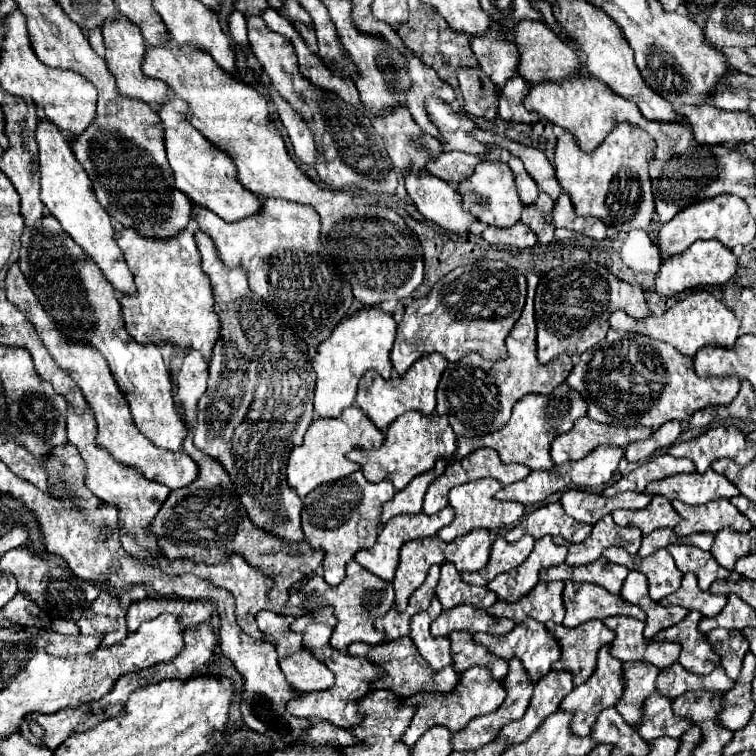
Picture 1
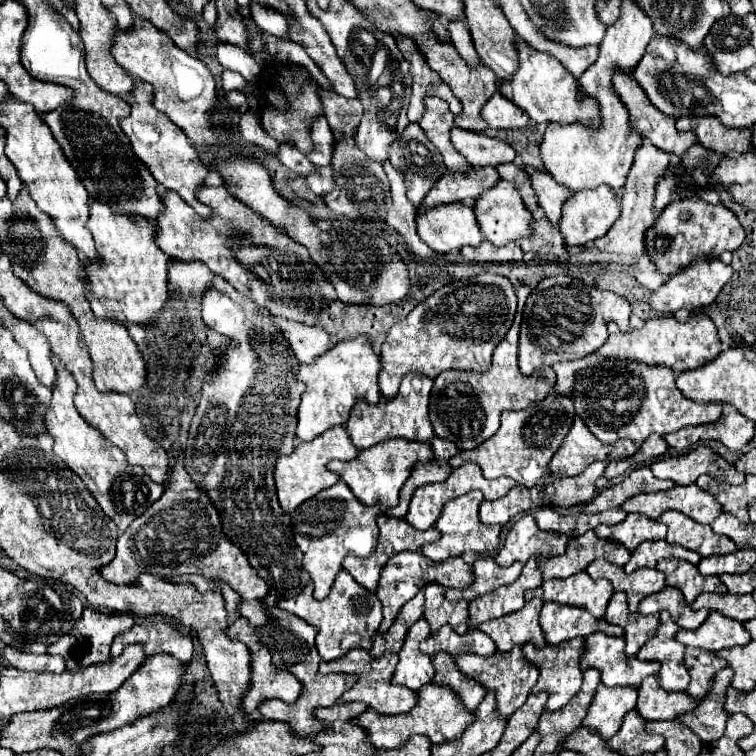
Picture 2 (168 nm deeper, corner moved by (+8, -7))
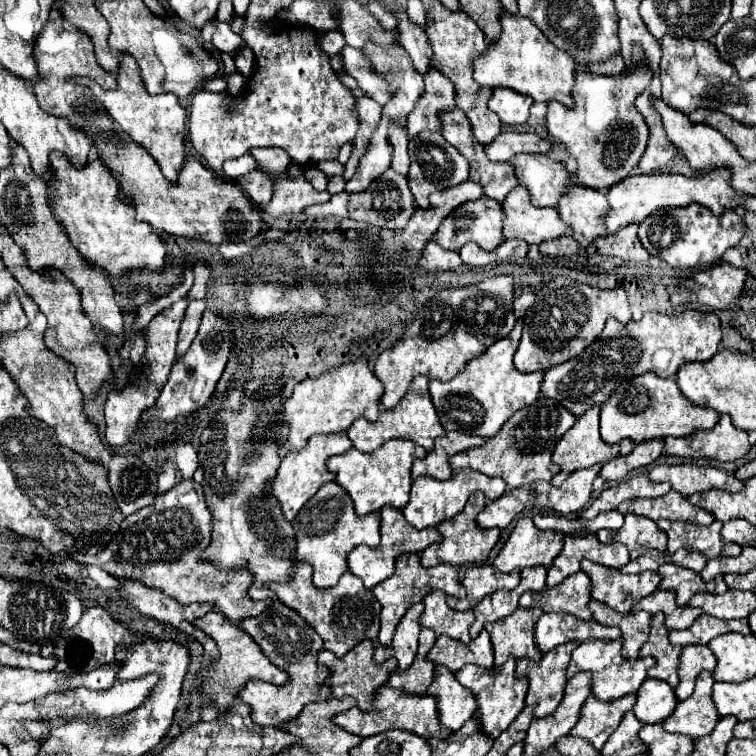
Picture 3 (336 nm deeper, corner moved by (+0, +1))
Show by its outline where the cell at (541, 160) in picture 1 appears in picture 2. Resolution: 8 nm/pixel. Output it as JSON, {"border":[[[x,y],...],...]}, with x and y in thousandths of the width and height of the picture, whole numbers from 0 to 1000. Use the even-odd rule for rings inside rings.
{"border":[[[702,221],[694,224],[702,234],[702,242],[708,245],[710,261],[713,261],[713,271],[721,282],[721,287],[729,292],[729,298],[739,300],[742,292],[742,276],[747,271],[747,266],[755,261],[755,253],[739,242],[734,242],[734,237],[726,229],[713,229]]]}

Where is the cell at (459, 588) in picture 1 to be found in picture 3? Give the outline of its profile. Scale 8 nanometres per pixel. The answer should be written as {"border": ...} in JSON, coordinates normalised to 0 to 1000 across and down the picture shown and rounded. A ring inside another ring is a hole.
{"border":[[[581,779],[570,782],[562,792],[562,811],[557,813],[557,827],[575,832],[578,840],[591,840],[610,851],[620,851],[620,829],[626,824],[626,808],[602,808],[589,798],[589,784]]]}

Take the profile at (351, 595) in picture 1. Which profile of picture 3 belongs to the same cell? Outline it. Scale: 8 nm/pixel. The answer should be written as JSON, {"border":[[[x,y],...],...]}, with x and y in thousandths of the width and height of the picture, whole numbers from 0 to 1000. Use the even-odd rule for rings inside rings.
{"border":[[[396,742],[390,747],[390,758],[385,758],[385,769],[380,771],[358,771],[353,774],[361,779],[380,803],[390,806],[425,843],[427,843],[427,856],[443,864],[443,869],[454,869],[462,858],[467,858],[475,848],[496,848],[501,837],[501,813],[504,813],[504,800],[496,792],[496,787],[483,779],[483,774],[470,763],[464,755],[459,755],[451,769],[443,776],[435,779],[422,779],[414,774],[414,753],[406,747],[406,742]]]}

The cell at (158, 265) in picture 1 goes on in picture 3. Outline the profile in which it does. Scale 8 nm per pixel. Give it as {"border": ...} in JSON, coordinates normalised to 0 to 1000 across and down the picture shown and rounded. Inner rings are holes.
{"border":[[[67,202],[67,221],[73,224],[73,253],[67,258],[73,284],[83,292],[97,327],[118,351],[144,366],[163,366],[184,356],[216,361],[218,324],[213,313],[192,292],[179,292],[179,271],[160,263],[157,239],[131,210],[118,213],[110,224],[99,224],[81,202]]]}

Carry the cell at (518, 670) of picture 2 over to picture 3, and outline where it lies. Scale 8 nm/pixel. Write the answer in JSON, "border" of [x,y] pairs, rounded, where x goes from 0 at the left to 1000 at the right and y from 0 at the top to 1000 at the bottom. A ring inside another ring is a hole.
{"border":[[[671,874],[665,885],[634,885],[634,880],[615,880],[602,890],[604,901],[615,909],[620,909],[628,922],[631,922],[631,943],[634,943],[634,956],[639,967],[649,975],[660,975],[679,954],[681,948],[692,940],[694,935],[694,919],[697,919],[697,896],[684,896],[681,893],[681,877],[684,874]]]}

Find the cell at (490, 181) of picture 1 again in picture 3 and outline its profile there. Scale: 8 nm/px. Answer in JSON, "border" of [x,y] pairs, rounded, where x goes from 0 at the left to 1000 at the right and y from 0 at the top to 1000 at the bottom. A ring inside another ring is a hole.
{"border":[[[684,245],[663,269],[668,292],[668,316],[692,316],[697,321],[716,321],[721,316],[734,316],[753,308],[753,300],[739,290],[731,274],[708,274],[700,263],[694,247]]]}

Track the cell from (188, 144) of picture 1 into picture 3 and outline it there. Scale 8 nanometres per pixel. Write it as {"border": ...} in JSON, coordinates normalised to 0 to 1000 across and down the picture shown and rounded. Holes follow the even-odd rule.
{"border":[[[163,73],[160,75],[160,89],[157,89],[157,115],[152,120],[139,120],[134,118],[126,107],[115,102],[104,102],[104,112],[115,112],[123,118],[123,123],[131,128],[131,134],[142,142],[144,152],[152,157],[155,168],[168,176],[179,189],[189,192],[194,202],[210,216],[216,231],[231,242],[237,237],[237,224],[242,213],[247,210],[245,202],[245,176],[247,176],[247,149],[239,142],[237,131],[229,123],[216,123],[216,126],[197,126],[194,118],[189,118],[189,104],[184,99],[184,86],[176,75]]]}

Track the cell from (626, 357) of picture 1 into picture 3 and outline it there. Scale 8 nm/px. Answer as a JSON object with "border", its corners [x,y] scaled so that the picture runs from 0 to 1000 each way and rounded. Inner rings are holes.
{"border":[[[851,493],[824,504],[819,520],[811,520],[795,538],[795,578],[806,589],[819,586],[821,581],[848,586],[864,578],[906,578],[919,567],[940,567],[951,557],[951,546],[940,546],[940,541],[919,541],[919,536],[914,536],[914,530],[898,520],[893,501],[866,499],[866,493]]]}

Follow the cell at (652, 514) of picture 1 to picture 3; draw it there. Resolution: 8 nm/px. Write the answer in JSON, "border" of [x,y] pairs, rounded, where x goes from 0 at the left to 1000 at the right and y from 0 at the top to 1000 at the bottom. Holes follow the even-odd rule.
{"border":[[[827,681],[827,692],[819,702],[813,702],[813,716],[829,721],[835,739],[845,737],[856,726],[882,726],[882,708],[869,697],[866,689],[845,681]]]}

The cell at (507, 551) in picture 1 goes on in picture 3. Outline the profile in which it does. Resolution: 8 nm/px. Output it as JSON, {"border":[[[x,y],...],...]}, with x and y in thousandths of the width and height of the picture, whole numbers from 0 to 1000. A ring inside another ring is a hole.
{"border":[[[626,747],[615,755],[615,763],[612,763],[612,774],[618,779],[615,792],[599,790],[599,795],[591,795],[591,798],[599,806],[623,806],[628,798],[634,798],[647,784],[684,776],[687,763],[689,758],[665,758],[655,753],[652,747]]]}

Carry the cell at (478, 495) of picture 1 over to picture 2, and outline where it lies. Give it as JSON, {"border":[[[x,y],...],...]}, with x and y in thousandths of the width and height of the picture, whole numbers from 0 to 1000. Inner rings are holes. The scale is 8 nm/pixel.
{"border":[[[623,649],[612,657],[604,657],[602,663],[594,663],[586,671],[586,679],[581,684],[581,689],[575,692],[575,700],[583,705],[583,713],[570,718],[570,721],[560,721],[557,731],[570,739],[573,745],[583,745],[594,737],[607,737],[618,729],[626,731],[649,731],[657,726],[660,721],[660,705],[663,705],[663,694],[634,694],[634,668],[639,663],[639,655],[634,655],[631,649]]]}

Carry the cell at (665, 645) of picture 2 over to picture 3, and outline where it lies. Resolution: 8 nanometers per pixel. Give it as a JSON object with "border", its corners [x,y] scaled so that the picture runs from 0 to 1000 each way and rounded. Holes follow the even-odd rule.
{"border":[[[877,811],[864,813],[861,824],[861,840],[856,851],[848,856],[848,866],[861,866],[869,872],[869,880],[858,885],[858,896],[882,901],[888,909],[898,906],[898,869],[901,856],[888,853],[885,848],[885,832],[877,827]]]}

